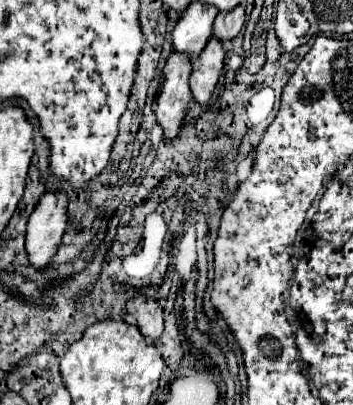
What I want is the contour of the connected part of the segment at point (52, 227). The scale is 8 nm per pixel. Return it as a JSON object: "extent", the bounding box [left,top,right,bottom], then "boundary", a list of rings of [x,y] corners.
{"extent":[25,193,67,271],"boundary":[[[45,193],[27,223],[25,249],[31,267],[41,271],[51,265],[65,229],[67,229],[65,193]]]}

